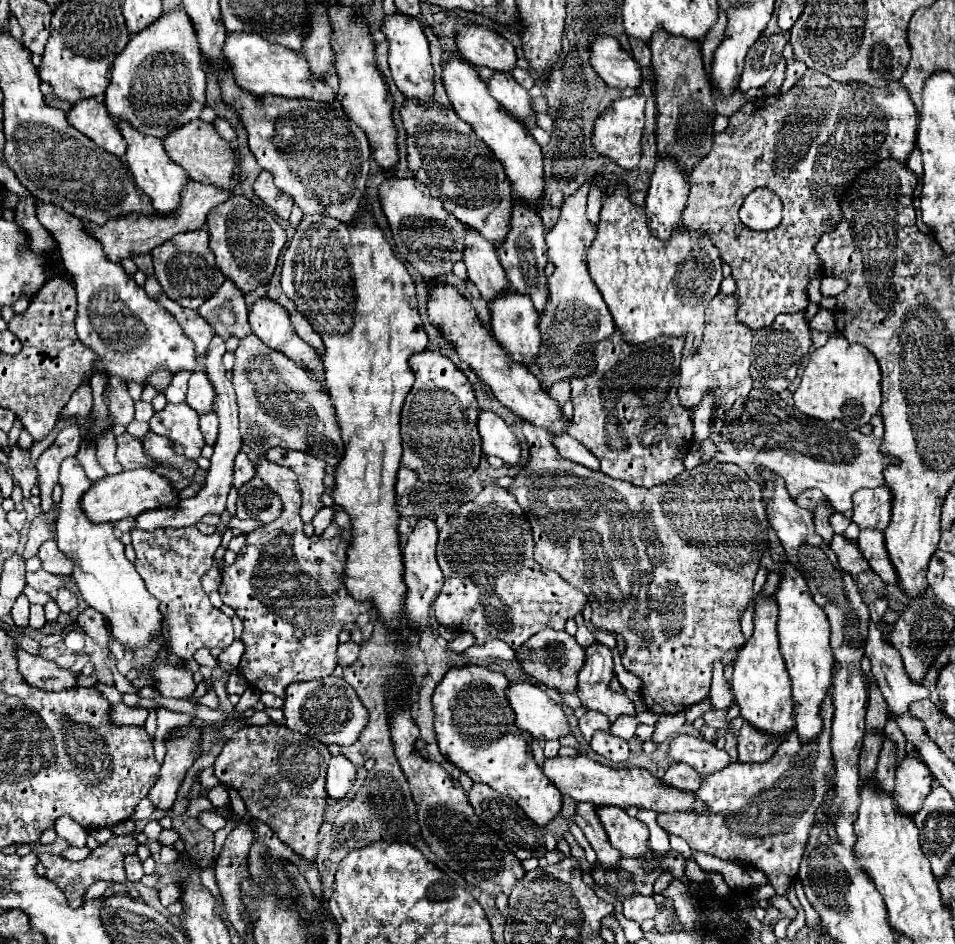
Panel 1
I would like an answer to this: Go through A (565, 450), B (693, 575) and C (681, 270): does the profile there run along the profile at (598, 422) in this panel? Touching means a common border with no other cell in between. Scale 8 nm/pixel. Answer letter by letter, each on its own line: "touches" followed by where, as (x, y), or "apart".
A: touches (586, 447)
B: touches (639, 485)
C: touches (646, 341)

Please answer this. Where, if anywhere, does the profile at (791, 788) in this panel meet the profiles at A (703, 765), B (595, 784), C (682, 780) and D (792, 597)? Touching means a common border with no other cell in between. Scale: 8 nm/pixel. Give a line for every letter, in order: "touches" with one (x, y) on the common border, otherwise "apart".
A: touches (716, 771)
B: touches (689, 810)
C: touches (699, 783)
D: touches (820, 720)

